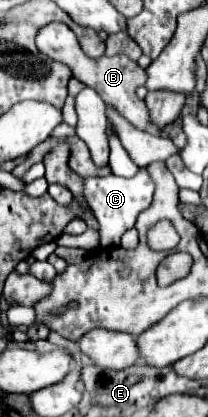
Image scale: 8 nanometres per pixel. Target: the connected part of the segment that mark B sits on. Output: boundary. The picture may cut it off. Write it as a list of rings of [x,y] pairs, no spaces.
[[[49,23],[45,27],[39,29],[37,33],[37,47],[43,55],[47,55],[49,59],[53,61],[59,61],[59,63],[65,63],[73,77],[79,79],[81,83],[85,83],[87,87],[95,89],[101,99],[107,103],[107,105],[113,105],[127,121],[131,121],[137,129],[141,131],[147,131],[147,133],[153,133],[153,135],[163,135],[163,131],[159,131],[157,127],[153,127],[149,123],[149,111],[145,107],[145,101],[141,101],[135,91],[137,87],[145,85],[145,69],[139,67],[137,61],[131,61],[127,55],[113,55],[113,57],[107,57],[107,55],[101,55],[99,59],[93,59],[89,57],[83,49],[81,49],[81,43],[79,39],[75,37],[75,33],[65,25],[65,23]]]

